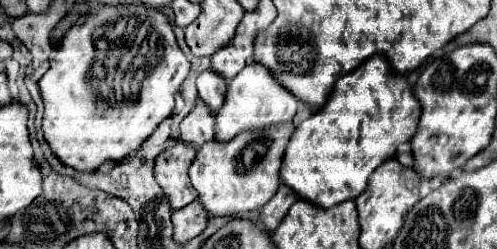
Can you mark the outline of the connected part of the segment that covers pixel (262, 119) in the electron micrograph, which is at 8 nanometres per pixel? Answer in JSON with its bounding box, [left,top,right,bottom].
[216,61,298,141]

